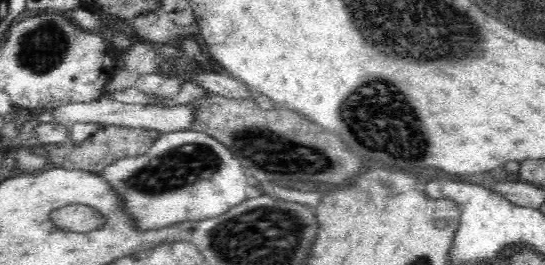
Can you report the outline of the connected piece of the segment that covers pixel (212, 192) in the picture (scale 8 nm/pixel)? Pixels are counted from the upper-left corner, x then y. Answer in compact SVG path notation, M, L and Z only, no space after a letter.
M194 129L161 134L145 154L135 157L122 157L107 165L101 173L102 179L115 191L121 200L123 213L129 215L137 231L153 231L183 223L183 221L203 221L227 213L231 207L237 207L247 200L246 170L241 162L225 145L217 142L205 133Z

